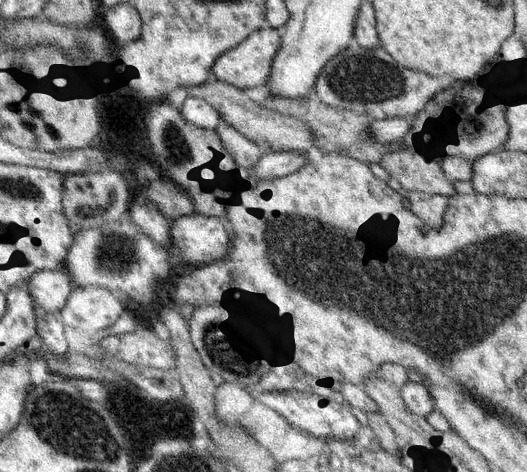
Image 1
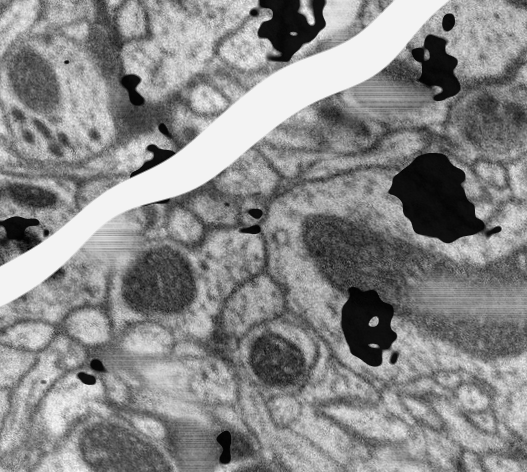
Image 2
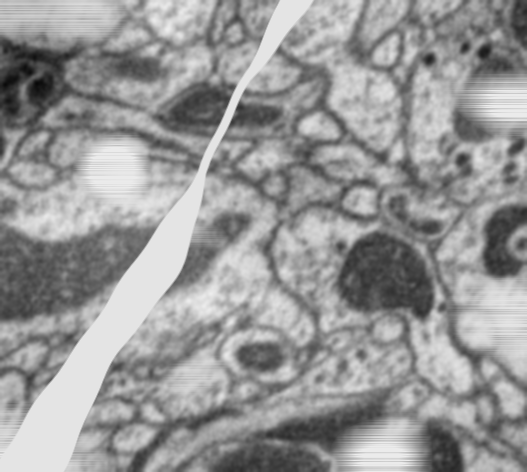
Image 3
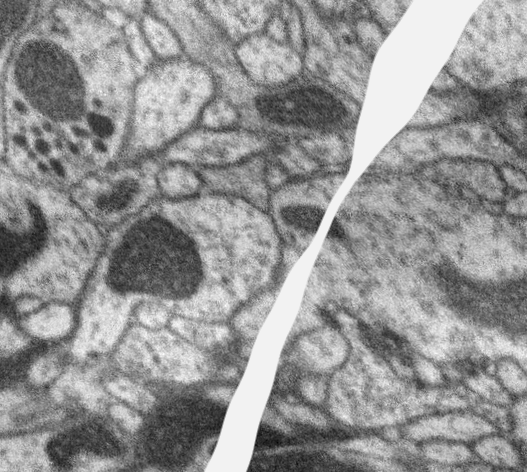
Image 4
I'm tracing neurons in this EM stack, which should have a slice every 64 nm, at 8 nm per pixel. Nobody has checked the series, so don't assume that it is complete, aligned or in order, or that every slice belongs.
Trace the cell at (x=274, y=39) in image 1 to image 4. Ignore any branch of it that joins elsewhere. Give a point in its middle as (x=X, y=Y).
(x=266, y=63)

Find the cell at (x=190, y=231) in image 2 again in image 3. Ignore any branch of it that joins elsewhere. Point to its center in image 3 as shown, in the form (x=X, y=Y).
(x=362, y=201)

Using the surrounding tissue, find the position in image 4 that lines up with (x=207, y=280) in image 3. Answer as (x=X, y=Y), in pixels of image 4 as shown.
(x=365, y=280)

